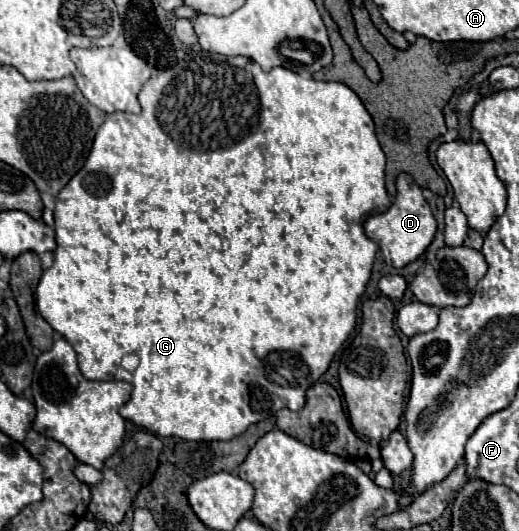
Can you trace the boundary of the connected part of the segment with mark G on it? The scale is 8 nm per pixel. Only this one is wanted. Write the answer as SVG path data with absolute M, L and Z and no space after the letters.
M195 46L187 52L187 56L177 66L159 72L159 76L149 78L139 92L139 102L143 108L141 114L127 114L127 112L107 114L105 122L99 126L97 134L95 134L93 148L91 148L91 154L89 154L85 166L57 194L57 204L55 204L55 240L57 240L55 262L49 270L43 272L43 276L39 280L37 306L39 306L41 316L53 326L53 330L57 330L77 352L77 362L79 362L81 374L85 378L89 378L89 380L124 380L133 386L131 400L119 410L119 414L125 420L131 420L137 426L143 426L145 430L149 430L157 436L179 436L183 440L203 440L203 442L231 440L231 438L243 434L249 428L249 424L255 424L259 420L269 418L275 410L279 410L283 406L289 410L301 410L305 406L305 392L327 372L333 356L337 354L341 344L349 338L349 334L355 330L357 302L359 302L359 296L365 292L365 286L371 278L373 260L375 260L375 254L379 250L379 246L365 236L363 224L369 216L381 214L391 206L389 194L385 190L385 154L377 142L375 124L373 124L371 114L365 110L363 102L359 100L359 96L349 86L345 86L341 82L319 82L319 80L303 78L303 76L299 76L299 74L295 74L283 66L277 66L277 68L271 68L269 72L265 72L265 70L261 70L261 66L257 62L253 62L251 58L245 58L245 56L227 58L221 54L205 52L205 50Z

